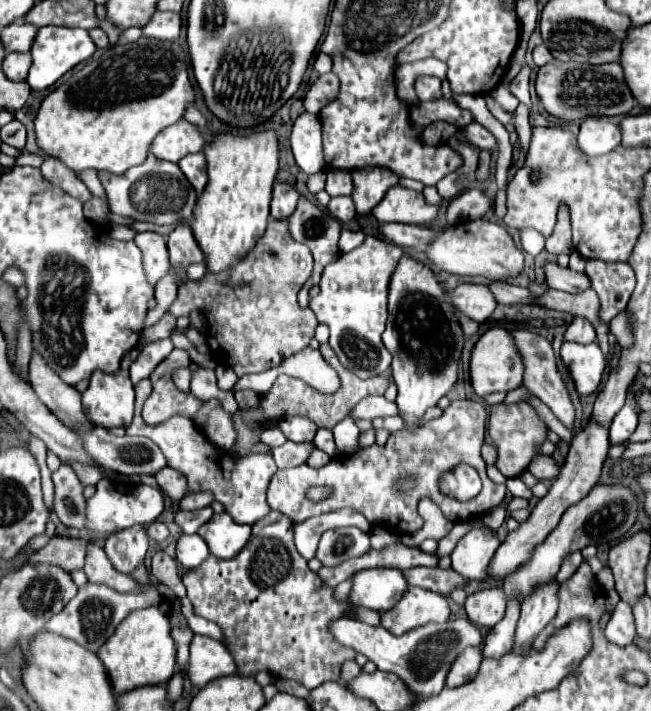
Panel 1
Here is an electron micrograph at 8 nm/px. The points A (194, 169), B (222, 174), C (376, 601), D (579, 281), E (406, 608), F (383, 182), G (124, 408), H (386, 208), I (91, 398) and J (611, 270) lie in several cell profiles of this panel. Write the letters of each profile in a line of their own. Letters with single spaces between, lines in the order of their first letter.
A
B
C
D
E
F
G I
H
J

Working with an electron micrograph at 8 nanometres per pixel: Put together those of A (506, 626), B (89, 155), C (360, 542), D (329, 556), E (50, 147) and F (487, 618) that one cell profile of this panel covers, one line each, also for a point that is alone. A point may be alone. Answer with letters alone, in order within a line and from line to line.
A
B E
C D
F

